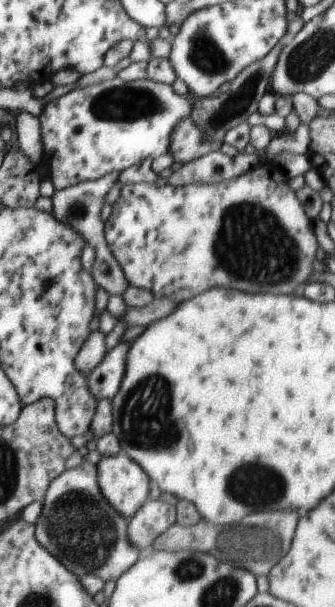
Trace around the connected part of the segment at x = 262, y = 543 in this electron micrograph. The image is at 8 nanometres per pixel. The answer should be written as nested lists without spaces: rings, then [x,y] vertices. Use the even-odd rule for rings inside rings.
[[[259,511],[240,520],[237,524],[214,525],[211,522],[200,520],[196,525],[186,527],[173,525],[165,529],[152,542],[151,551],[190,550],[211,554],[217,561],[227,562],[229,565],[241,567],[257,577],[266,577],[272,572],[281,557],[291,548],[291,537],[295,536],[297,513],[295,511]]]

